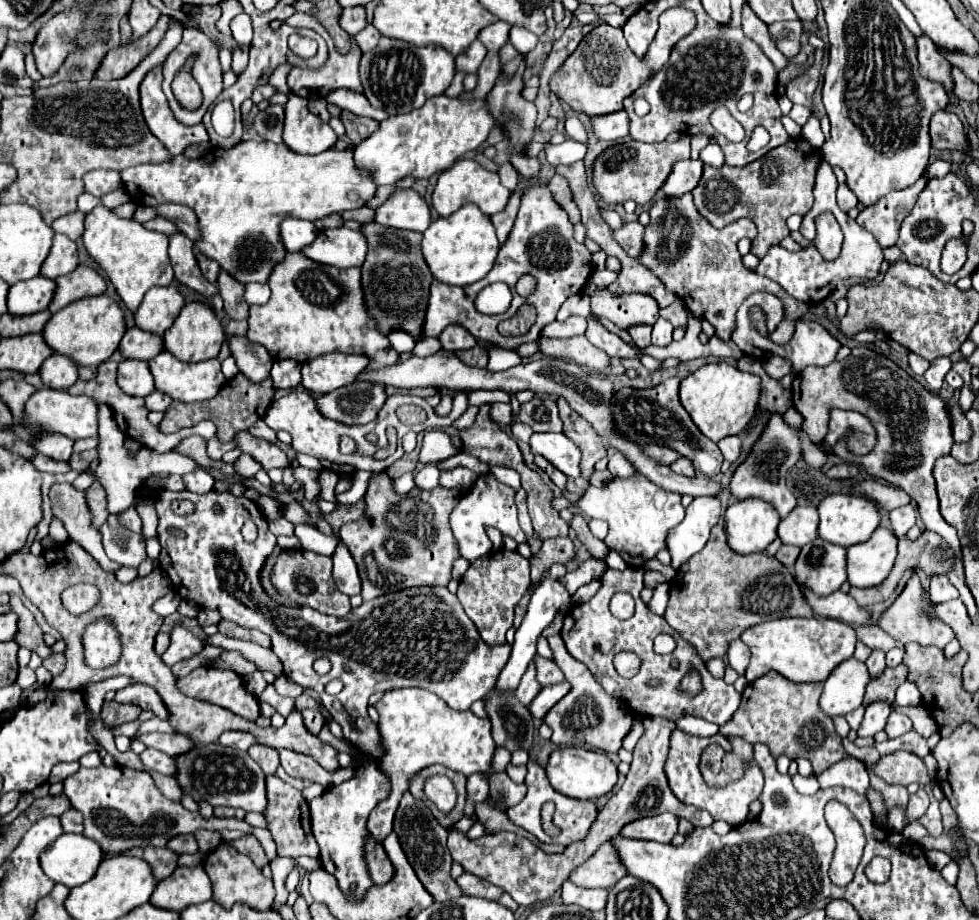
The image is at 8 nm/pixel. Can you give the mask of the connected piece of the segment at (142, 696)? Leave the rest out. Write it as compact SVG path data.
M135 683L135 685L127 687L127 689L121 689L121 691L117 691L115 701L119 701L119 703L133 703L133 705L139 705L141 709L145 709L145 711L153 711L163 721L169 719L169 711L163 705L163 699L149 685Z

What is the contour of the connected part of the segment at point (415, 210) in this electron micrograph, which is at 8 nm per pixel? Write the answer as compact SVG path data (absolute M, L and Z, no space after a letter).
M395 189L377 209L375 221L385 227L423 233L431 223L431 209L415 189Z

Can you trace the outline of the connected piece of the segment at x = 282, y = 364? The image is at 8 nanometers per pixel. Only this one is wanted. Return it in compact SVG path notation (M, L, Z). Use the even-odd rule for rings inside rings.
M275 361L271 369L273 389L295 389L301 385L301 363L297 361Z

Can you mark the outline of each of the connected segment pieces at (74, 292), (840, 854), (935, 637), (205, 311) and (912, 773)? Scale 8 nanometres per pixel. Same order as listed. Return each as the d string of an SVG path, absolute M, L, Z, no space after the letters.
M79 265L73 273L61 275L55 281L57 281L57 291L55 291L53 303L49 305L51 313L63 309L65 305L77 299L101 295L107 289L105 277L101 277L93 267L87 267L87 265Z
M829 801L825 807L825 821L835 835L836 848L829 869L829 877L835 885L845 887L851 883L865 847L865 833L851 811L839 803Z
M917 575L911 577L911 581L907 583L907 587L903 589L903 593L897 597L897 601L881 615L881 619L877 621L879 627L883 631L887 631L893 639L901 641L903 645L905 643L919 643L919 645L935 645L939 649L945 649L945 645L955 637L953 629L949 625L943 625L941 621L935 621L935 619L929 619L927 615L927 597L925 597L925 591L921 587L920 579Z
M191 301L181 309L181 313L175 319L175 323L171 325L171 329L165 331L163 341L165 341L165 349L171 351L177 359L197 363L197 361L205 361L205 359L219 355L221 345L225 343L225 327L221 323L221 319L217 317L217 313L213 311L211 303Z
M895 751L891 755L881 757L881 761L875 765L875 773L881 775L883 781L889 785L916 783L923 787L934 782L927 773L927 767L923 765L923 759L909 751Z

